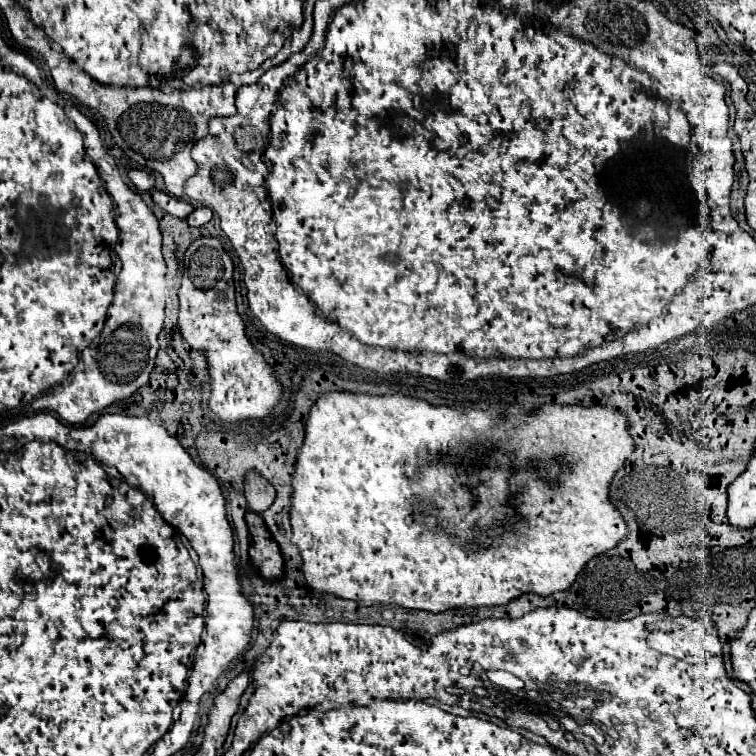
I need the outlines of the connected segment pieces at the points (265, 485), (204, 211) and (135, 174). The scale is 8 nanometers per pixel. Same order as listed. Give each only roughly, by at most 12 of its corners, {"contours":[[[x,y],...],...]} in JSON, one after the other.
{"contours":[[[259,472],[245,476],[245,498],[263,514],[275,500],[275,488]],[[197,208],[187,216],[189,226],[211,220],[209,208]],[[133,168],[131,182],[139,192],[155,188],[155,174]]]}

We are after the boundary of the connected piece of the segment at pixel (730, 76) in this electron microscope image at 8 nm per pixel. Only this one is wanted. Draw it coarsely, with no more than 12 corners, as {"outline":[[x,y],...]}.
{"outline":[[715,64],[713,74],[735,80],[739,74],[731,64]]}

